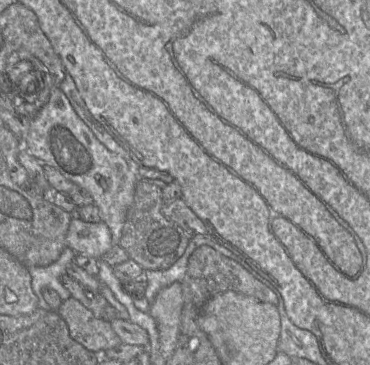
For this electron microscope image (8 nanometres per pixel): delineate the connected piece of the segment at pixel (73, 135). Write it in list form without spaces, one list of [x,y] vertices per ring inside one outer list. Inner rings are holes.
[[[53,86],[48,102],[31,119],[23,148],[42,164],[54,167],[92,195],[101,220],[110,229],[112,245],[119,245],[128,210],[134,201],[138,175],[130,170],[121,156],[107,149],[96,138],[59,87]]]

